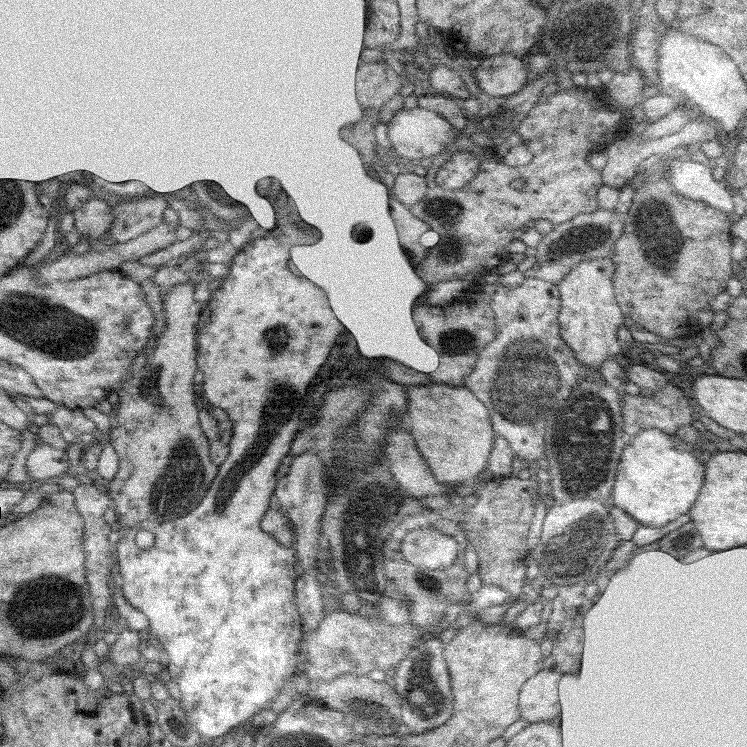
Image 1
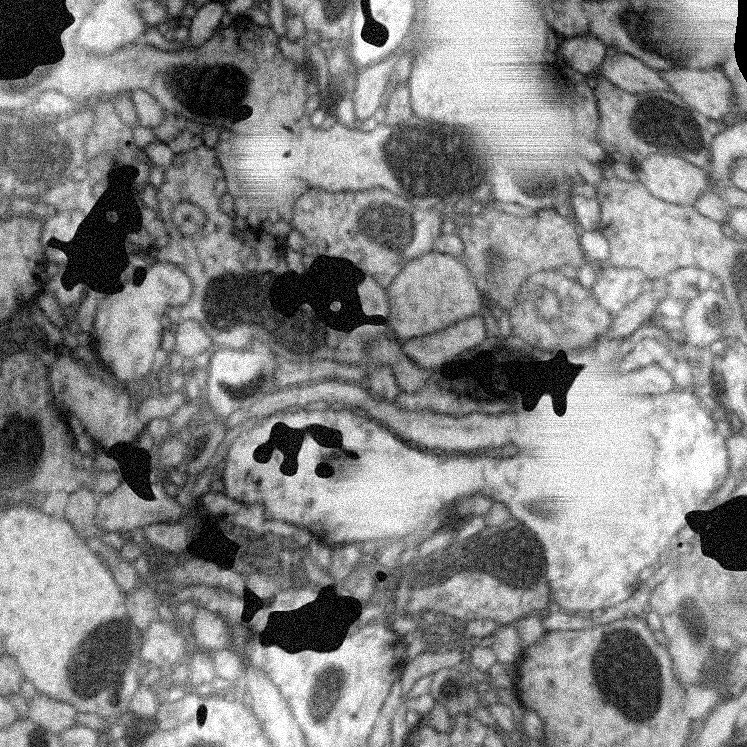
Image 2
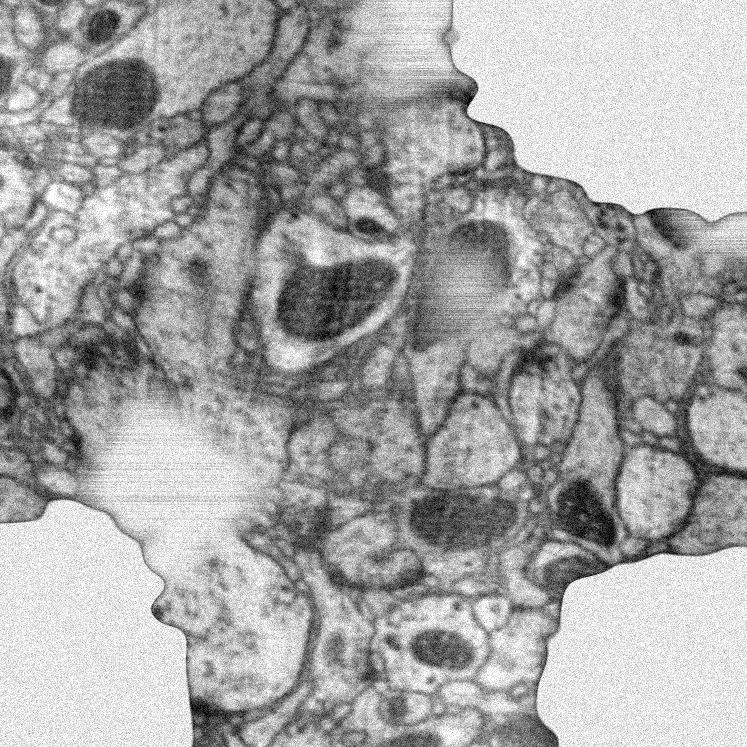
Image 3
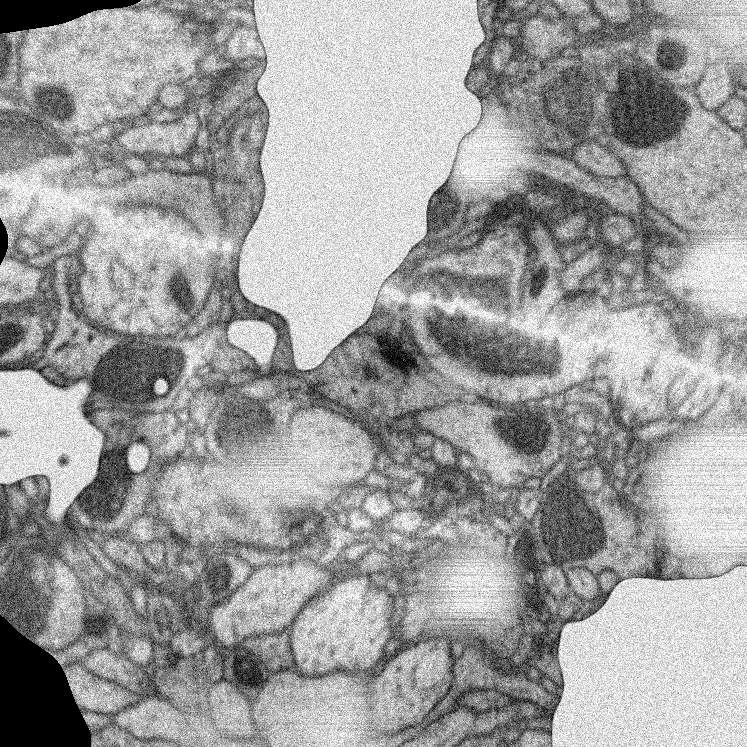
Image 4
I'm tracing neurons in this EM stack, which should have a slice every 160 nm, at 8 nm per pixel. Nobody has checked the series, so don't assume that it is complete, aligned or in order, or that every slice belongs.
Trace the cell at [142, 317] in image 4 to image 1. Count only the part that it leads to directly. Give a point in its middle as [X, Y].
[221, 600]

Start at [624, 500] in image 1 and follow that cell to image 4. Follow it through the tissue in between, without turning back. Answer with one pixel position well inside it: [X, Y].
[348, 626]

